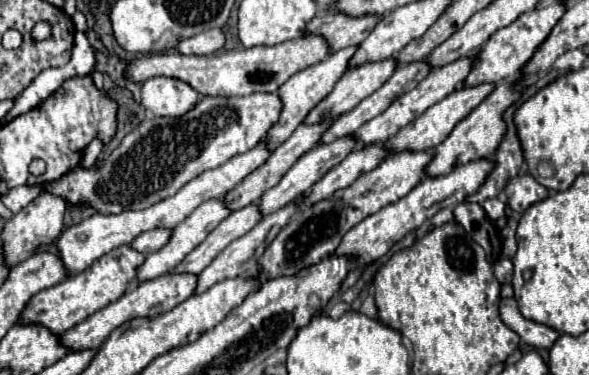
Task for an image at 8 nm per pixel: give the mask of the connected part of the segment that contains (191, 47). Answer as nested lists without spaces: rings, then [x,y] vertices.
[[[213,28],[213,30],[201,32],[193,38],[181,40],[175,50],[181,52],[181,54],[187,54],[187,56],[209,56],[209,54],[215,54],[217,50],[221,50],[223,46],[225,46],[223,30]]]

